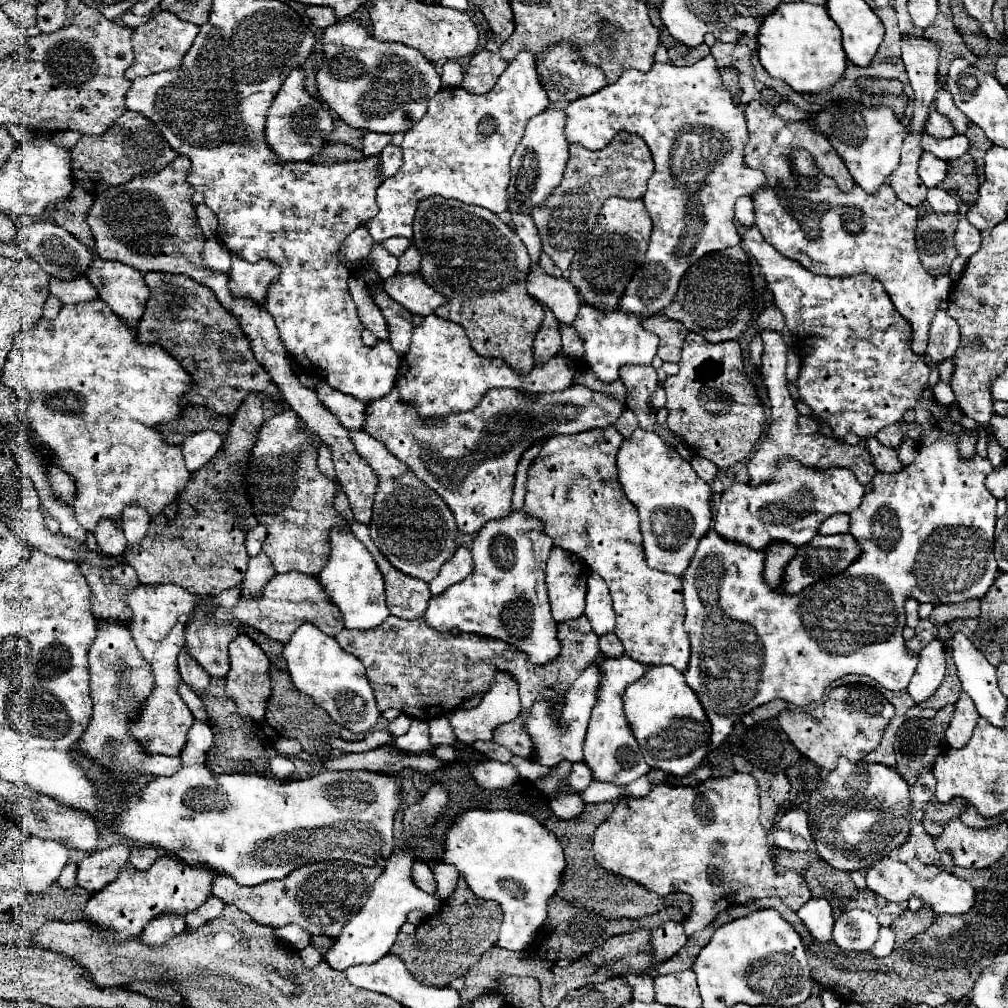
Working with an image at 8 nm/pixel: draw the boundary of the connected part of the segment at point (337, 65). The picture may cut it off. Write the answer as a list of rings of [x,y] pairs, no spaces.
[[[356,20],[336,22],[324,30],[324,62],[316,82],[320,98],[346,124],[370,132],[408,132],[426,114],[426,100],[440,90],[434,66],[414,48],[374,40]]]

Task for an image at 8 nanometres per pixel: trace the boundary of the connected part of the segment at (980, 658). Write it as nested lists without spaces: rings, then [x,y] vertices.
[[[954,634],[952,640],[952,654],[954,654],[954,662],[958,668],[958,676],[962,682],[964,692],[974,700],[976,710],[990,720],[994,726],[1004,726],[1002,716],[1006,712],[1006,696],[1000,692],[998,682],[996,682],[996,668],[984,658],[984,654],[964,636],[964,634]]]

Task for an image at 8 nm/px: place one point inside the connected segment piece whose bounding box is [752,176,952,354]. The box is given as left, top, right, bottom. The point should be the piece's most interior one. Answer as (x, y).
(821, 229)

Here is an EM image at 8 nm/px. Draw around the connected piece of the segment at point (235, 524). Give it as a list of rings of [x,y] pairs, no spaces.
[[[252,392],[240,404],[232,420],[228,440],[224,442],[218,456],[214,456],[214,460],[210,460],[202,470],[192,474],[188,486],[182,492],[178,492],[172,508],[164,508],[162,514],[150,520],[148,536],[140,544],[134,544],[124,552],[124,560],[136,570],[138,580],[142,584],[166,584],[166,582],[178,584],[190,590],[192,594],[200,594],[200,596],[214,596],[214,594],[220,594],[222,590],[242,584],[246,576],[246,568],[248,568],[244,538],[246,538],[246,532],[258,524],[258,520],[254,518],[254,510],[246,500],[242,484],[244,484],[244,472],[248,466],[250,448],[254,446],[254,438],[262,422],[264,422],[264,402],[260,394]]]

